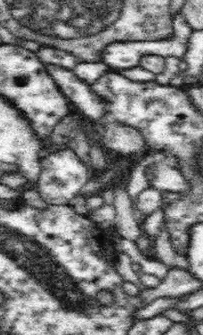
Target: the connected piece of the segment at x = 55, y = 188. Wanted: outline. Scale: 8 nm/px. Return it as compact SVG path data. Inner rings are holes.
M68 148L49 154L42 160L37 191L48 206L69 206L88 184L92 170Z

